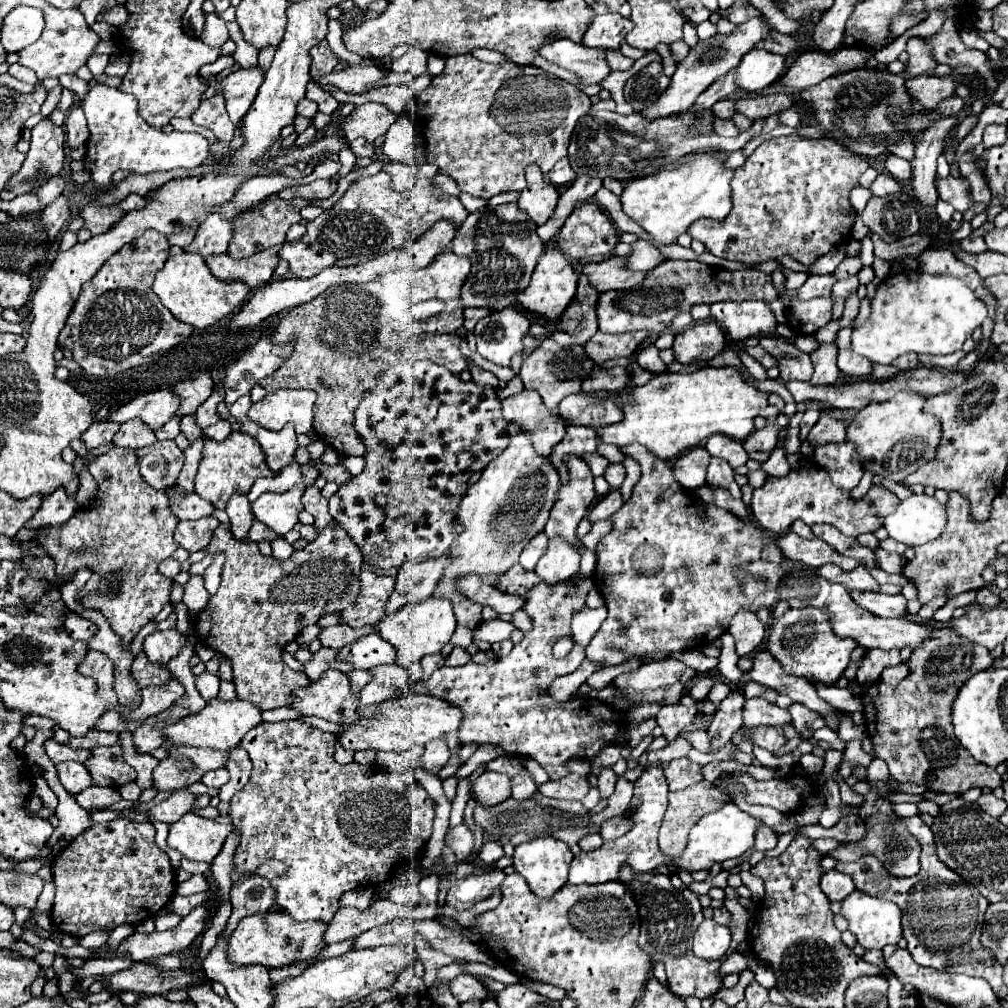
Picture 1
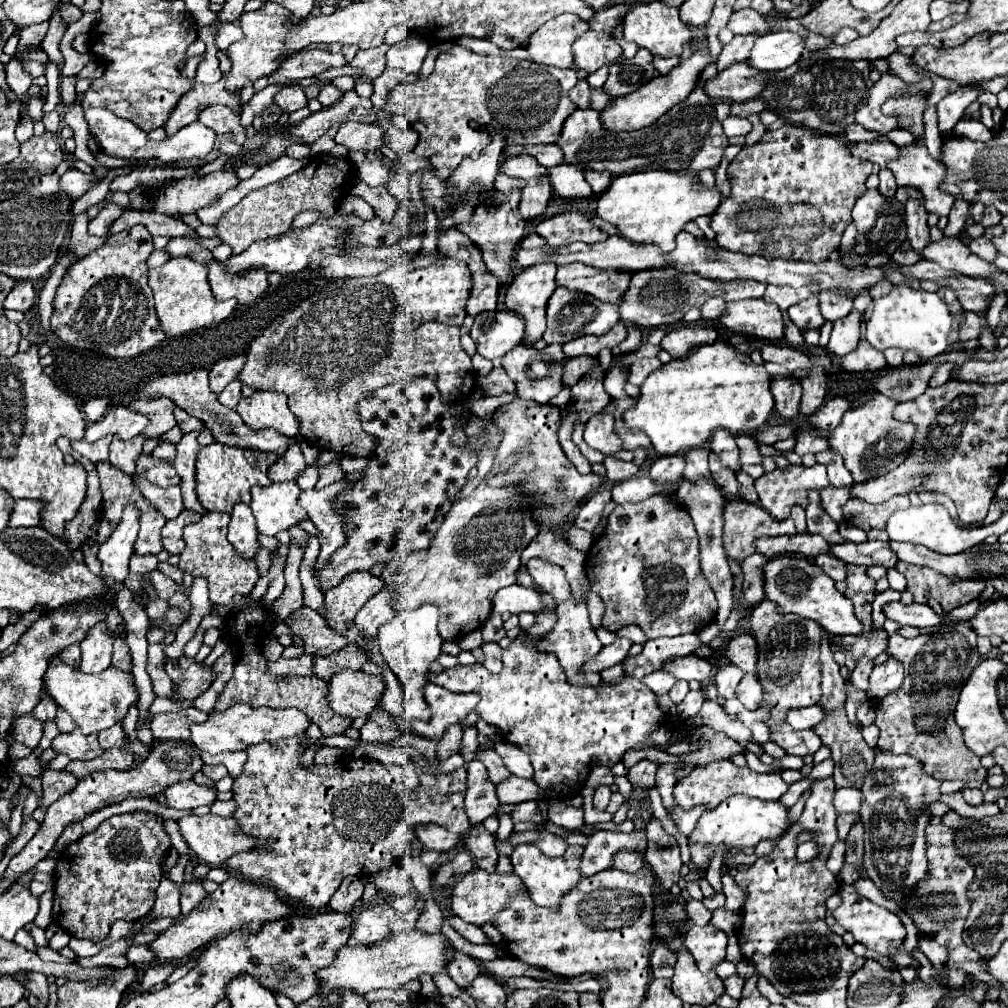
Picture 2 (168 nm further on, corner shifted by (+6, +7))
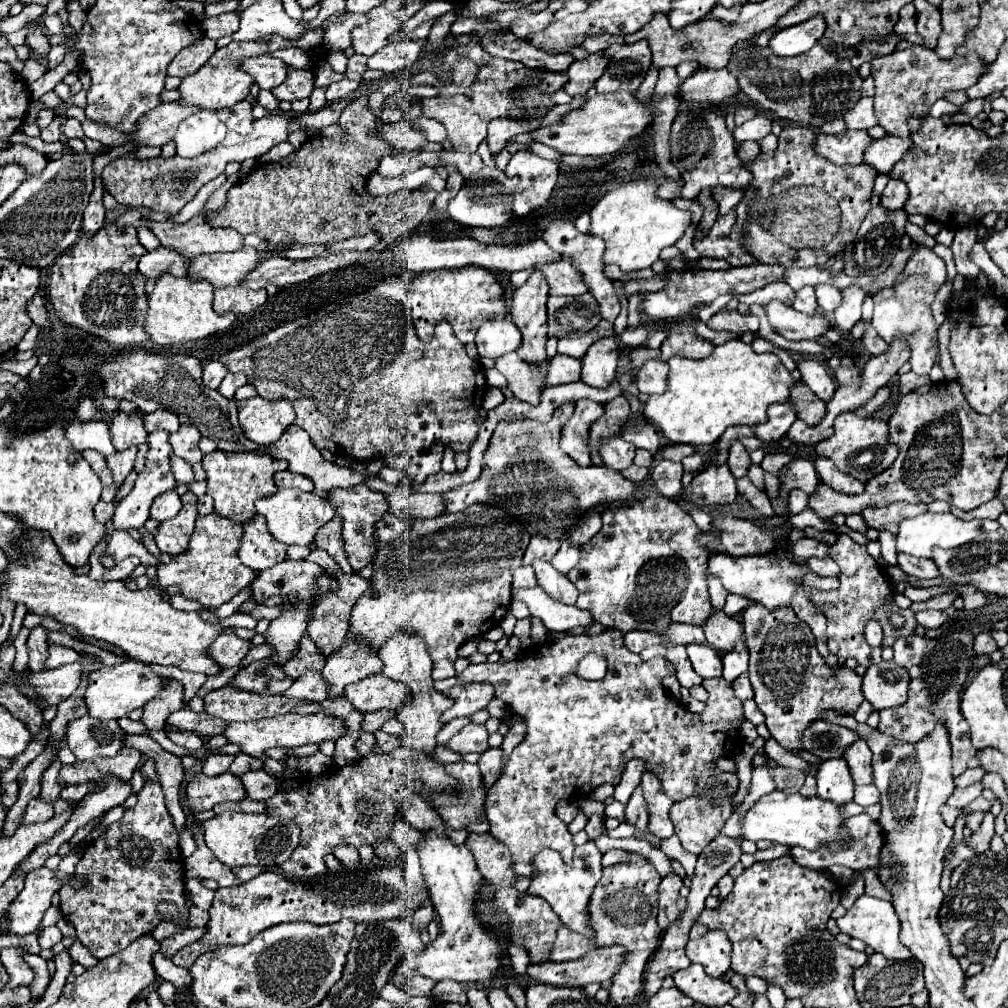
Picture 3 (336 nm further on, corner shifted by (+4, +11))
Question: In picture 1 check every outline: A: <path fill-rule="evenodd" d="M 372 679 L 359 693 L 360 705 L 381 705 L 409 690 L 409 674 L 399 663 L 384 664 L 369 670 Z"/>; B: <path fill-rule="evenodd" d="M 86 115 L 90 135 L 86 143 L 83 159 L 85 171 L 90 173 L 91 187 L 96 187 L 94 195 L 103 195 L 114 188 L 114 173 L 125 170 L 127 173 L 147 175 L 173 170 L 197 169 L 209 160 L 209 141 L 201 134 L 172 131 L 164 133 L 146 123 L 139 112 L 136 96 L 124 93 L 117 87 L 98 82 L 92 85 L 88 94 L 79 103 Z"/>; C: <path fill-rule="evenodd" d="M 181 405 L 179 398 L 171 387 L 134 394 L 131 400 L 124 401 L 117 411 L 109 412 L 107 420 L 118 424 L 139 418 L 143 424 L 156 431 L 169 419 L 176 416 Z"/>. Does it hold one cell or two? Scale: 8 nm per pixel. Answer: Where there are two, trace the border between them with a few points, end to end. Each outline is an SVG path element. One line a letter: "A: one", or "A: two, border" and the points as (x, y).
A: one
B: one
C: one

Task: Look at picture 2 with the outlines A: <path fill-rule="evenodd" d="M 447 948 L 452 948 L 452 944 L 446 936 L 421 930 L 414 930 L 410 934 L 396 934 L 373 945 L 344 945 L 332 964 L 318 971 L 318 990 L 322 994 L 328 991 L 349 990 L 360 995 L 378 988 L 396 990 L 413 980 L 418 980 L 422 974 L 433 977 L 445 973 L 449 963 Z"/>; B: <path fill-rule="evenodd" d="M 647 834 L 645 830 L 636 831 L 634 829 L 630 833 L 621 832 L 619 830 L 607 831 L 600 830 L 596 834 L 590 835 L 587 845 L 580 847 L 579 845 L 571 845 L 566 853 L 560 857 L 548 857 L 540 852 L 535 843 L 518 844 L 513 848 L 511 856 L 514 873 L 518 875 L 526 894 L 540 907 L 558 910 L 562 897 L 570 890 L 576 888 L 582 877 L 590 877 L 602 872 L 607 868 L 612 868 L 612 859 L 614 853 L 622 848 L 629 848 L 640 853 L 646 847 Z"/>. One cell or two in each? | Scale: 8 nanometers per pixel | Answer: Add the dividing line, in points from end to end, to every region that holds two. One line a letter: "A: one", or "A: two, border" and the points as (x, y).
A: one
B: two, border (585, 847), (578, 866), (583, 876)

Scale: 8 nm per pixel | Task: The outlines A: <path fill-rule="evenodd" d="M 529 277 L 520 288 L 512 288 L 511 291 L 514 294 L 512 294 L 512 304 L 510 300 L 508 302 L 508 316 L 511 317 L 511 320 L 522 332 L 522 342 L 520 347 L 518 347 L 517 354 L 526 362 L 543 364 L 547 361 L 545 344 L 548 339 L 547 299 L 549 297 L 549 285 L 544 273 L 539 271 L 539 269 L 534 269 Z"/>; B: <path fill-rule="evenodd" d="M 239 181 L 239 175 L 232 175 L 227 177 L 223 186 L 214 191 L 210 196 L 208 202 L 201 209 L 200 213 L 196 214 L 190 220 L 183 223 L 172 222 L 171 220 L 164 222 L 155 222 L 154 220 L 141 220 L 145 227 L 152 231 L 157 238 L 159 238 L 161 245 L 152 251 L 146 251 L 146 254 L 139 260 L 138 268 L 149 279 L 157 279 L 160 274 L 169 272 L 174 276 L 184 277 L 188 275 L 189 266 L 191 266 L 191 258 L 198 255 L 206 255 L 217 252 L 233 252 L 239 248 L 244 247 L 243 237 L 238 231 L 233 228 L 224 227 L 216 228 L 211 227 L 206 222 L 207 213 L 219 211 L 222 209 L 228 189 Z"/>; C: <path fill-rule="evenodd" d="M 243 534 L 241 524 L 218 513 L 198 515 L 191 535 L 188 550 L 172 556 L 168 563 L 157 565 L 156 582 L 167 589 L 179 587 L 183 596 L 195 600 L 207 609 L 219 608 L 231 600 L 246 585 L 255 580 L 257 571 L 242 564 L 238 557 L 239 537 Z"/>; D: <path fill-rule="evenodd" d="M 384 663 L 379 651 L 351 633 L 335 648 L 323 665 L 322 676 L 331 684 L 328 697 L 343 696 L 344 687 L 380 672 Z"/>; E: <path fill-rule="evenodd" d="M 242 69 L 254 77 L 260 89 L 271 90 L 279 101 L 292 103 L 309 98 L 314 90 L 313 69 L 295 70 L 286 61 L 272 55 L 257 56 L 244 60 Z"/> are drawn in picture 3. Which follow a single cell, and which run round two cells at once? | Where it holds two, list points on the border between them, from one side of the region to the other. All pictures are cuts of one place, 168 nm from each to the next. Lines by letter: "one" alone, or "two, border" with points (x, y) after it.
A: one
B: two, border (160, 245), (174, 248), (190, 258)
C: one
D: one
E: two, border (289, 67), (285, 79), (271, 90)

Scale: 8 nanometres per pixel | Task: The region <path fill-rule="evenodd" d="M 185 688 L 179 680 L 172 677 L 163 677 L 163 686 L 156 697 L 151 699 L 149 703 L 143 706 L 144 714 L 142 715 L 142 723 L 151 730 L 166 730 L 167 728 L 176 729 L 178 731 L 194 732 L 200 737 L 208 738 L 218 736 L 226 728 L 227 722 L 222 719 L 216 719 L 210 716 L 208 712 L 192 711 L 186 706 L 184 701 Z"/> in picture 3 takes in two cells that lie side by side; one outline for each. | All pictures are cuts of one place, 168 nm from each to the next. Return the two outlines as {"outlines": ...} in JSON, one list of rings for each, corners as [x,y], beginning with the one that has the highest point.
{"outlines":[[[[163,677],[163,686],[156,697],[143,706],[142,723],[151,730],[166,730],[166,718],[171,712],[185,708],[185,688],[179,680]]],[[[187,706],[182,710],[171,712],[166,718],[166,728],[194,732],[205,739],[220,735],[226,726],[225,720],[216,719],[205,711],[200,713],[192,711]]]]}

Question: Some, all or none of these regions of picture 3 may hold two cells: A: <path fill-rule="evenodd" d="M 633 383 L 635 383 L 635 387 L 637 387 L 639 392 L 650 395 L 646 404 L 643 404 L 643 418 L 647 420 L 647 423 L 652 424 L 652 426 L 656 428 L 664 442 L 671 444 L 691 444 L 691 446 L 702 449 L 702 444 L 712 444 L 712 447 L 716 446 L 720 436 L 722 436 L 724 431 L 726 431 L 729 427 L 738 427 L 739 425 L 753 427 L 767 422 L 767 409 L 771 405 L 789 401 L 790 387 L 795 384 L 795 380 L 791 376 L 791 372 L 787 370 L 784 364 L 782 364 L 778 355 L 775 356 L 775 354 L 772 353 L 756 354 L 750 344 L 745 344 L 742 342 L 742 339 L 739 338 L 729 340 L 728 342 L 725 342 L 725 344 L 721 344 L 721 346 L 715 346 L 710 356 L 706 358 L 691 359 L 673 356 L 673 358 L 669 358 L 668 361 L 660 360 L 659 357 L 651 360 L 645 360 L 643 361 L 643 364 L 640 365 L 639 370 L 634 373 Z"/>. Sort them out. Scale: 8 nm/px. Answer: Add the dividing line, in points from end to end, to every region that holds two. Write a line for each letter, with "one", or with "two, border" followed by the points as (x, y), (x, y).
A: two, border (667, 361), (665, 390), (650, 395)

